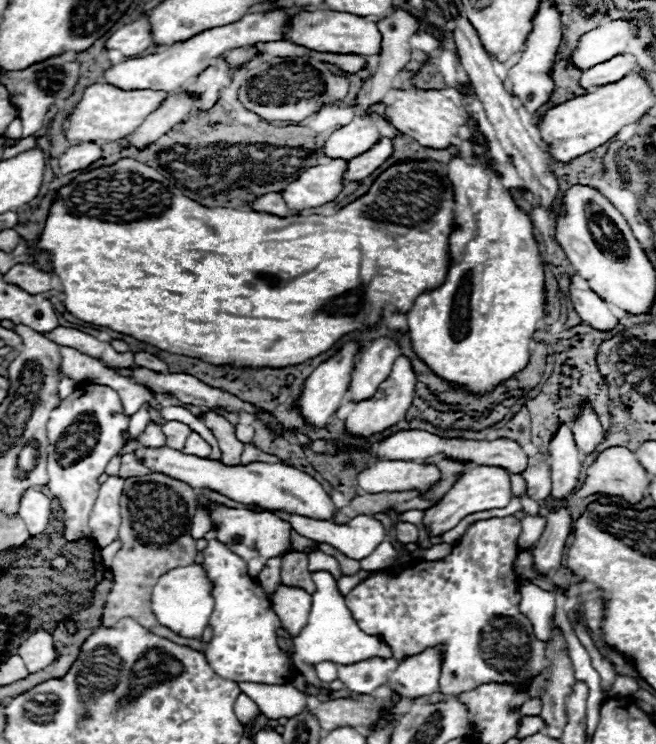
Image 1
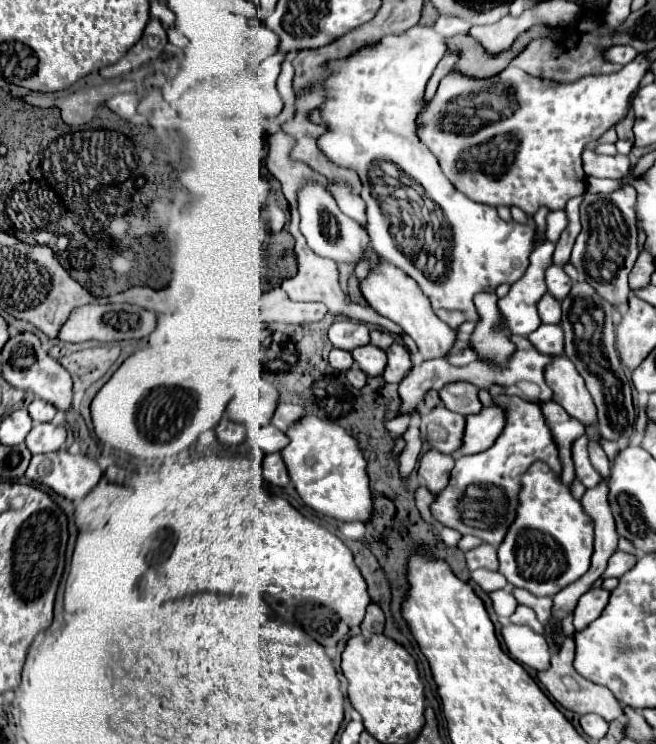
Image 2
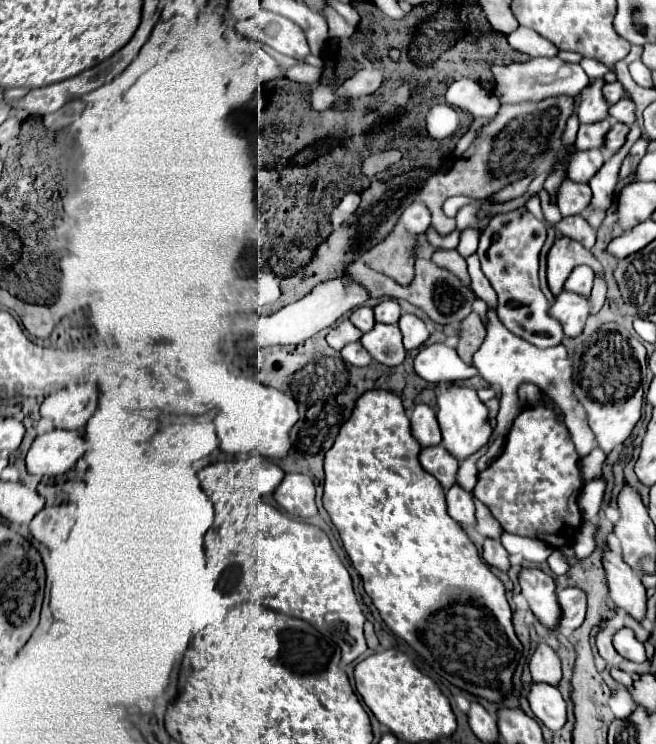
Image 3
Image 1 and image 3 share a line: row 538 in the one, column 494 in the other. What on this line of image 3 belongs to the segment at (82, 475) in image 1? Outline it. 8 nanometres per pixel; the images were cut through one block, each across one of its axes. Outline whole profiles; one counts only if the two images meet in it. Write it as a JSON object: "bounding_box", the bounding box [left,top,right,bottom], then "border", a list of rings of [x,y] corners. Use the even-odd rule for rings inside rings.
{"bounding_box":[492,58,590,104],"border":[[[532,58],[524,64],[510,64],[510,66],[496,66],[492,68],[494,78],[496,78],[496,88],[494,94],[502,104],[516,104],[524,100],[544,100],[550,96],[578,96],[590,82],[586,72],[582,70],[580,64],[564,62],[560,58]]]}

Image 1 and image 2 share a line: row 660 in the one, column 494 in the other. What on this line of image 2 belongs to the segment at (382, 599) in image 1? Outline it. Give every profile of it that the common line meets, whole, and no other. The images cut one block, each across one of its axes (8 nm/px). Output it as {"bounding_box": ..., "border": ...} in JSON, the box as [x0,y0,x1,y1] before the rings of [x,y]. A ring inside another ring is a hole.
{"bounding_box":[430,396,558,546],"border":[[[498,396],[494,400],[506,410],[504,432],[488,450],[456,460],[448,486],[434,496],[430,512],[446,528],[478,536],[482,542],[492,546],[500,546],[518,506],[520,474],[538,460],[558,472],[558,450],[554,448],[554,440],[550,440],[550,430],[542,420],[538,404],[530,404],[518,396]]]}

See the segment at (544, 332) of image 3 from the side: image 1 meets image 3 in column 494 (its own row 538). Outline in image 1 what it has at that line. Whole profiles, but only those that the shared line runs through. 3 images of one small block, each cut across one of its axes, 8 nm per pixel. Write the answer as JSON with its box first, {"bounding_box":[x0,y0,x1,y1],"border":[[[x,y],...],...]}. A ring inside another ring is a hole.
{"bounding_box":[196,494,292,578],"border":[[[198,494],[196,496],[196,508],[202,508],[202,506],[210,510],[210,520],[212,520],[212,526],[216,528],[216,540],[226,544],[240,558],[244,558],[244,562],[248,566],[248,576],[252,576],[252,578],[258,578],[258,574],[262,572],[262,568],[266,566],[266,562],[270,558],[282,556],[290,548],[292,524],[278,518],[276,514],[272,514],[268,510],[254,512],[248,508],[228,508],[222,504],[214,504],[212,500],[202,498]]]}

